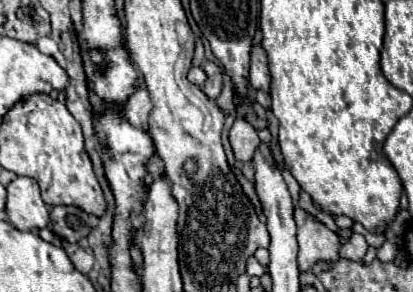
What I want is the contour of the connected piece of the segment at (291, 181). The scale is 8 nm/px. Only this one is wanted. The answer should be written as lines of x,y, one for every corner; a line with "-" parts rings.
287,169
282,170
282,176
290,191
293,204
296,205
299,199
299,192
300,192
301,187
299,183
297,182
297,180
292,176
289,170

